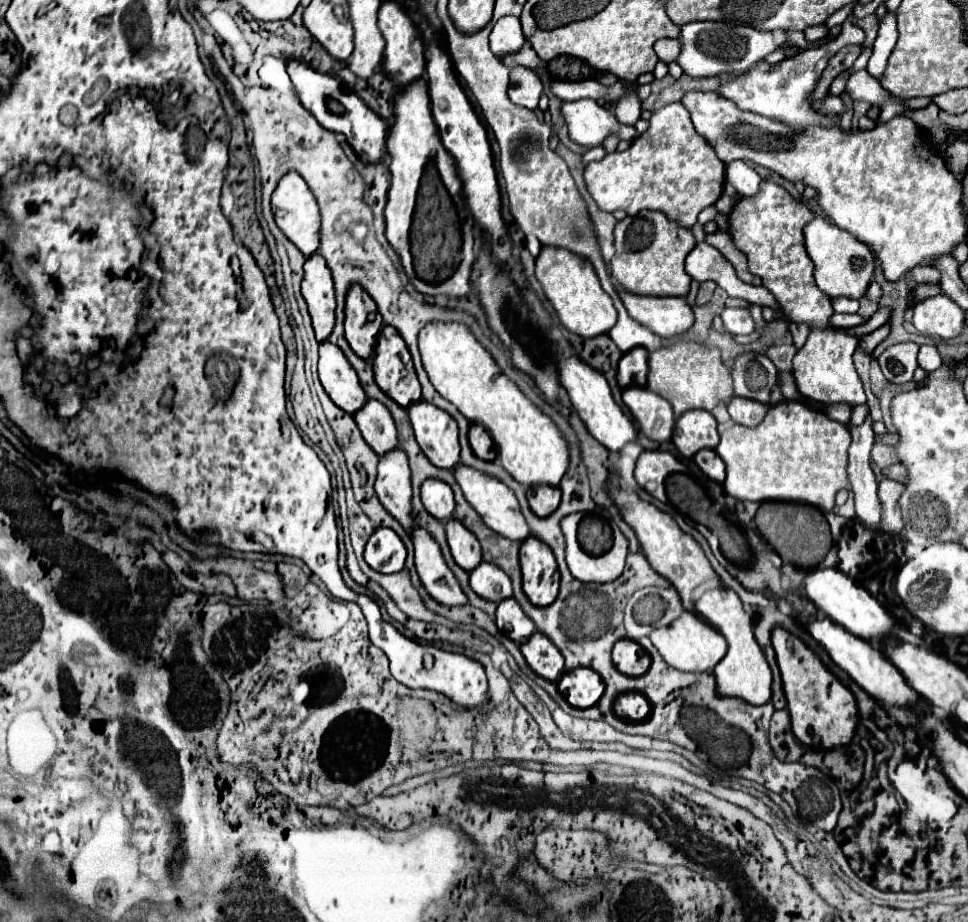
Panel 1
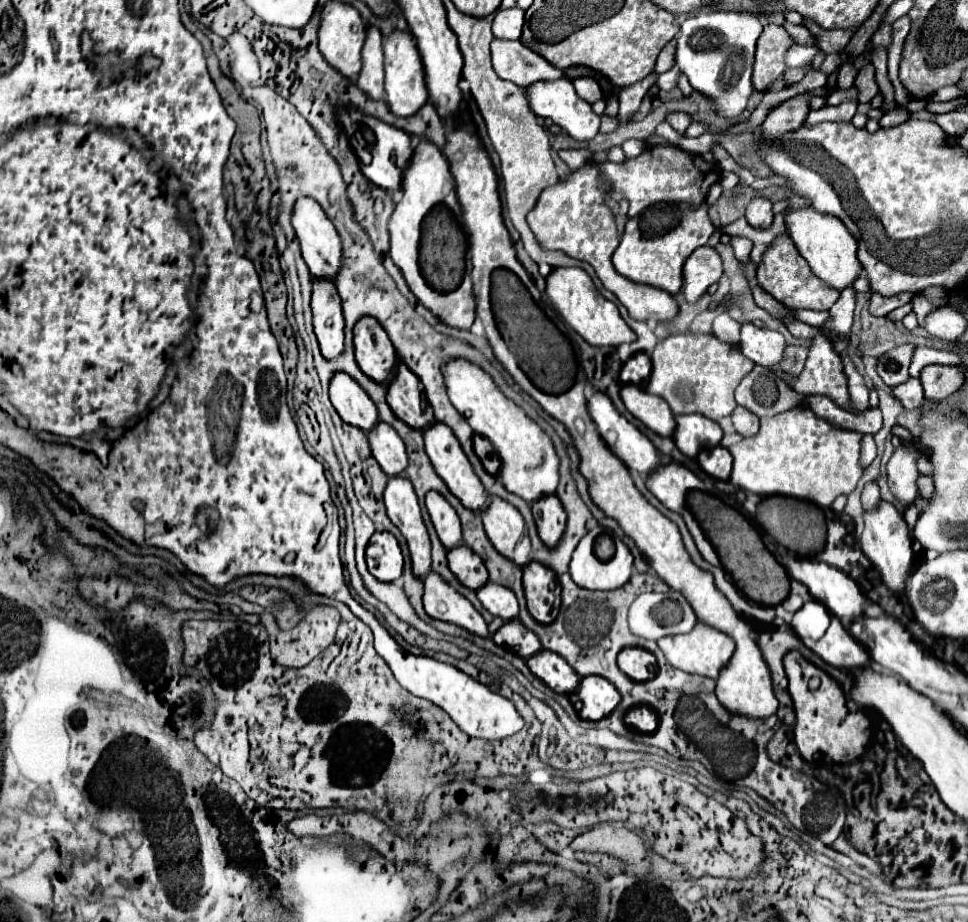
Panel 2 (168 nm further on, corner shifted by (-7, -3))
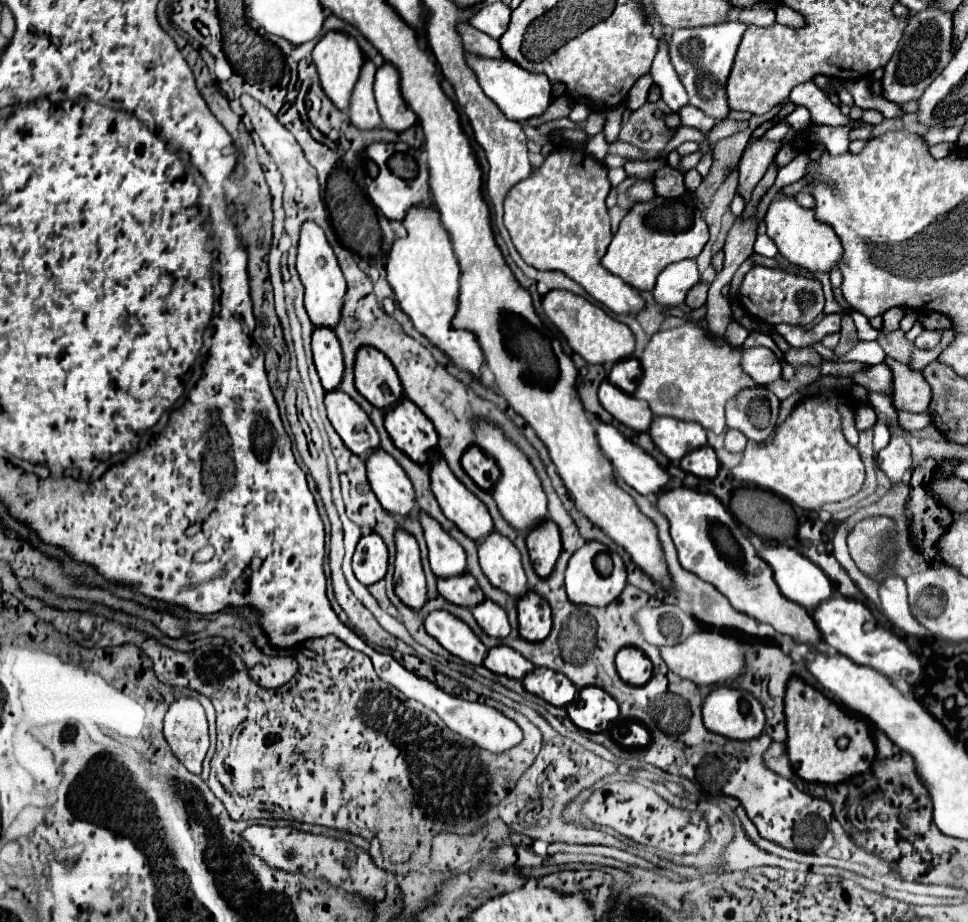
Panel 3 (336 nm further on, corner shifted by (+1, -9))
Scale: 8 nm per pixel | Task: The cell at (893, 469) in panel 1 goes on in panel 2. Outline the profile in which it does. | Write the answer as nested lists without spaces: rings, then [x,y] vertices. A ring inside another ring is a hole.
[[[919,476],[919,494],[925,500],[931,500],[935,494],[935,486],[933,486],[933,478],[931,476]]]

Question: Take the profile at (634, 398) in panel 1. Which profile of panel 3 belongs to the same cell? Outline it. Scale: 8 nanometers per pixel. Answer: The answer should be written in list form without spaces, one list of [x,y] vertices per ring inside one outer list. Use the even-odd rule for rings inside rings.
[[[603,382],[599,386],[599,402],[603,408],[621,424],[637,430],[637,432],[647,432],[653,422],[653,412],[645,400],[639,400],[631,394],[619,392],[611,382]]]

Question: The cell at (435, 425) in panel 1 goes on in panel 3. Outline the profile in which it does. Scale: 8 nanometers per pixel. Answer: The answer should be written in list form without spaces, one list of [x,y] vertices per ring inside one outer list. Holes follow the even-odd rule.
[[[433,452],[431,458],[429,458],[429,462],[427,462],[427,466],[429,466],[431,490],[433,490],[435,498],[437,498],[443,514],[445,514],[451,522],[455,522],[455,526],[457,526],[463,534],[467,534],[469,538],[473,538],[475,542],[481,540],[483,536],[487,536],[487,534],[493,530],[493,520],[491,520],[487,508],[485,508],[485,504],[483,504],[473,492],[467,492],[467,488],[463,488],[463,482],[459,482],[457,476],[451,472],[451,468],[447,468],[447,462],[445,462],[443,454],[441,454],[441,452]]]

